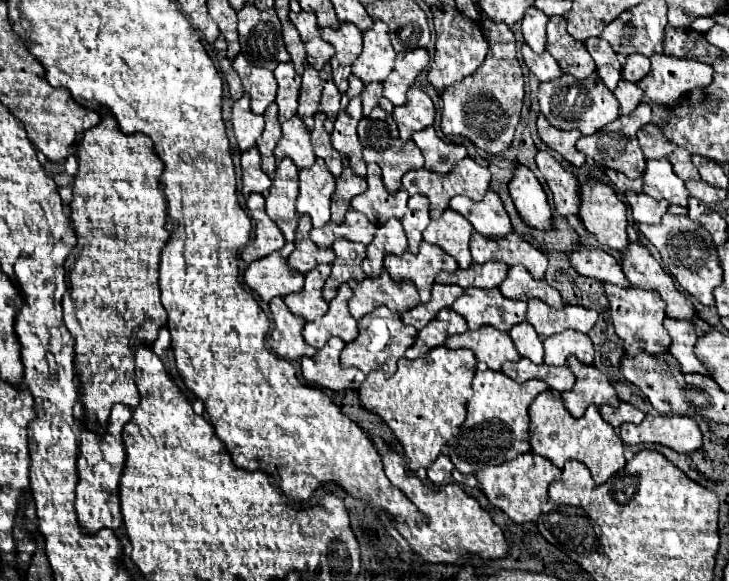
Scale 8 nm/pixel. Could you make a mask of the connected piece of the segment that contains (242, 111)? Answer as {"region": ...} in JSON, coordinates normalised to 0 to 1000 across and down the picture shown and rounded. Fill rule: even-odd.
{"region":[[[333,162],[322,179],[320,179],[320,224],[322,238],[328,244],[331,262],[342,258],[350,251],[353,238],[361,227],[361,200],[350,200],[342,189],[342,162]]]}

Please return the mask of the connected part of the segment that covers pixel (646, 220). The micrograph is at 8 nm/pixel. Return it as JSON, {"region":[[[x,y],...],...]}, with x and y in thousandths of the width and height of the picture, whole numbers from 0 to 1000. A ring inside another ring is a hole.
{"region":[[[857,330],[857,341],[866,355],[871,382],[877,382],[877,386],[901,386],[901,379],[907,379],[907,372],[918,358],[918,351],[912,344],[896,344],[888,334]]]}

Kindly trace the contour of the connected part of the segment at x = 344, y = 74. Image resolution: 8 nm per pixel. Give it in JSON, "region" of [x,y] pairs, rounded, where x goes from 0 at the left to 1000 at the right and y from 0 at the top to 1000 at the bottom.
{"region":[[[471,38],[462,52],[443,48],[440,62],[446,72],[451,72],[460,83],[460,93],[454,100],[457,114],[457,138],[468,162],[476,158],[476,134],[481,127],[484,103],[495,93],[498,83],[498,55],[479,38]]]}

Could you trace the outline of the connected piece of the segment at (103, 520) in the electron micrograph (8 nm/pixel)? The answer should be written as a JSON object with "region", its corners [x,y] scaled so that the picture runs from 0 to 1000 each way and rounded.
{"region":[[[158,695],[150,716],[147,740],[141,747],[133,747],[117,733],[111,723],[111,768],[108,768],[108,788],[106,788],[106,888],[119,916],[136,916],[139,909],[163,909],[169,898],[166,878],[163,878],[163,819],[171,799],[171,771],[166,757],[169,733],[180,723],[182,706],[171,695]]]}

